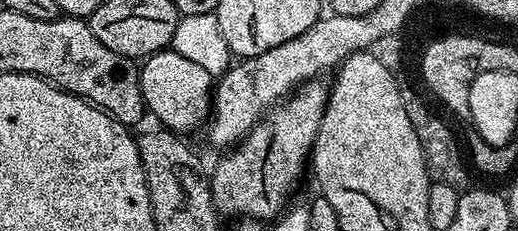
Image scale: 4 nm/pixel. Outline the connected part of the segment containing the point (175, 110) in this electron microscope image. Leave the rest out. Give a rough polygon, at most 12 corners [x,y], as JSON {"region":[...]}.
{"region":[[180,52],[138,65],[143,107],[164,129],[202,129],[213,78]]}

